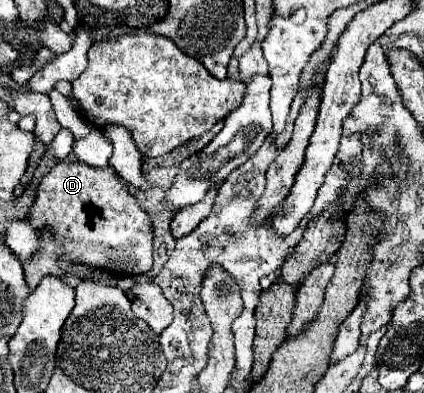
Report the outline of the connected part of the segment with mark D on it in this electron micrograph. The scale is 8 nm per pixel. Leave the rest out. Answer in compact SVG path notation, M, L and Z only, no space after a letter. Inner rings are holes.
M59 162L41 180L29 222L33 228L49 228L63 242L59 264L85 262L121 274L143 274L151 270L153 226L111 166L91 168L85 164Z

